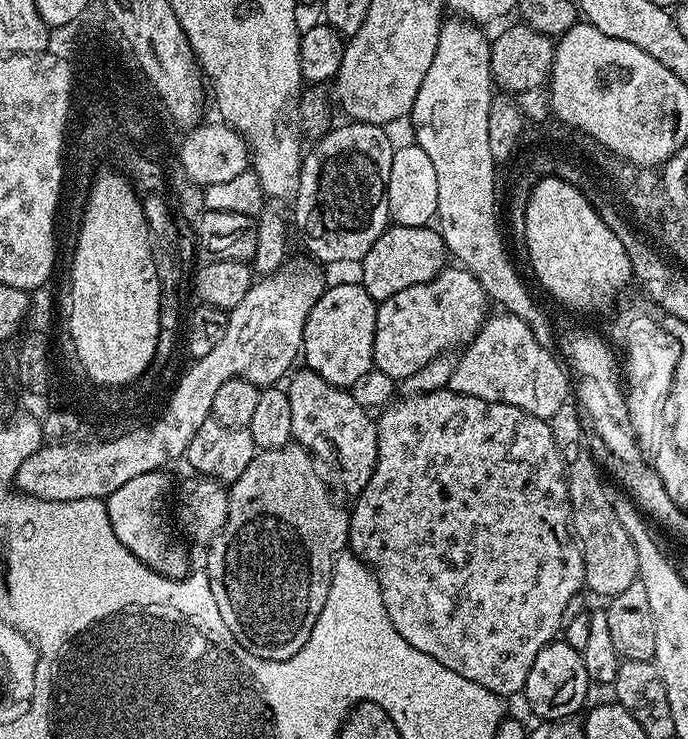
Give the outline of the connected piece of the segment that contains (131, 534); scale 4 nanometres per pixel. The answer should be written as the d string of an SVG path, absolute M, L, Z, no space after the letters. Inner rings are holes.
M163 471L138 474L138 478L130 478L130 482L126 482L126 486L118 486L118 490L114 490L114 494L110 494L106 498L108 517L114 534L118 534L118 542L122 542L122 546L126 546L126 550L130 550L130 554L134 554L134 558L138 558L158 574L179 578L189 575L190 567L188 568L188 556L184 553L183 546L176 544L171 530L168 529L167 512L170 512L170 500L168 504L168 480L164 475Z

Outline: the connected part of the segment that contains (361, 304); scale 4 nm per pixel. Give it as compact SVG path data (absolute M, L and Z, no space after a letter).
M359 282L325 287L306 318L302 349L306 367L334 386L349 390L354 387L374 367L372 359L377 307L377 301L366 294L364 285Z

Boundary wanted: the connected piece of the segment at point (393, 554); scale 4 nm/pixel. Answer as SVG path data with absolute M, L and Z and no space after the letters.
M449 387L421 396L393 399L379 416L375 421L378 462L374 466L374 474L370 474L370 482L366 482L366 490L355 497L353 504L356 505L351 505L348 548L353 556L363 560L376 573L381 588L391 593L390 611L395 626L402 638L406 638L406 642L414 646L414 650L430 654L430 658L442 662L446 670L454 670L454 674L462 674L462 678L478 682L478 686L490 690L498 697L509 698L515 692L516 695L523 693L526 678L530 675L530 666L534 666L534 658L538 658L538 650L542 650L561 635L562 625L570 612L568 607L584 588L584 563L570 523L572 511L564 473L565 462L554 442L551 423L518 406L486 402L482 398L453 392Z

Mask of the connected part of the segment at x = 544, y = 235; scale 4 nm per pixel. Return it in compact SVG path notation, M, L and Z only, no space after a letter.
M546 176L543 179L537 181L532 188L532 192L529 194L528 205L525 210L525 230L522 233L522 239L524 244L528 247L528 260L532 263L532 272L540 279L540 284L553 296L556 300L561 300L568 308L577 308L580 312L600 312L603 308L608 308L612 304L612 299L627 286L628 283L633 283L632 268L630 264L630 258L626 256L626 249L622 246L622 242L618 240L617 235L610 230L610 227L606 226L606 222L602 220L599 214L596 212L596 204L591 200L588 201L586 197L578 190L579 187L575 183L568 180L560 179L555 176Z

